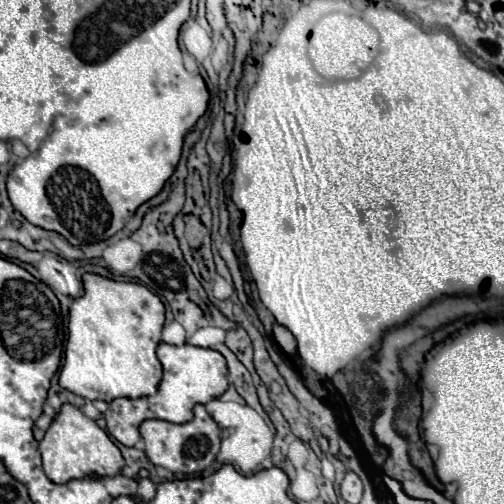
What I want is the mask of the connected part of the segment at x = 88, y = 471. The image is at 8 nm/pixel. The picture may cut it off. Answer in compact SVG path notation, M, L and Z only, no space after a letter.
M64 404L50 428L46 430L46 436L40 442L40 454L44 474L56 484L66 484L76 478L82 480L116 476L124 466L124 458L118 446L110 440L110 436L72 404Z

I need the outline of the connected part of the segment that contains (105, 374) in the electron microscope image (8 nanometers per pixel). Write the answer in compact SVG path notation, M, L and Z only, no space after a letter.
M84 274L82 280L84 296L70 306L70 338L60 370L60 386L86 400L104 402L154 394L162 380L156 346L164 324L164 304L136 282L116 282L96 274Z

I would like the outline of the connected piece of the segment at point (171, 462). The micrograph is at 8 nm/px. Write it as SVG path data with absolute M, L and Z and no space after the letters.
M196 404L194 418L186 424L172 424L166 420L146 420L140 424L140 434L144 438L144 452L154 466L162 466L174 474L196 474L208 468L218 450L220 450L220 434L216 422L208 416L202 404Z

